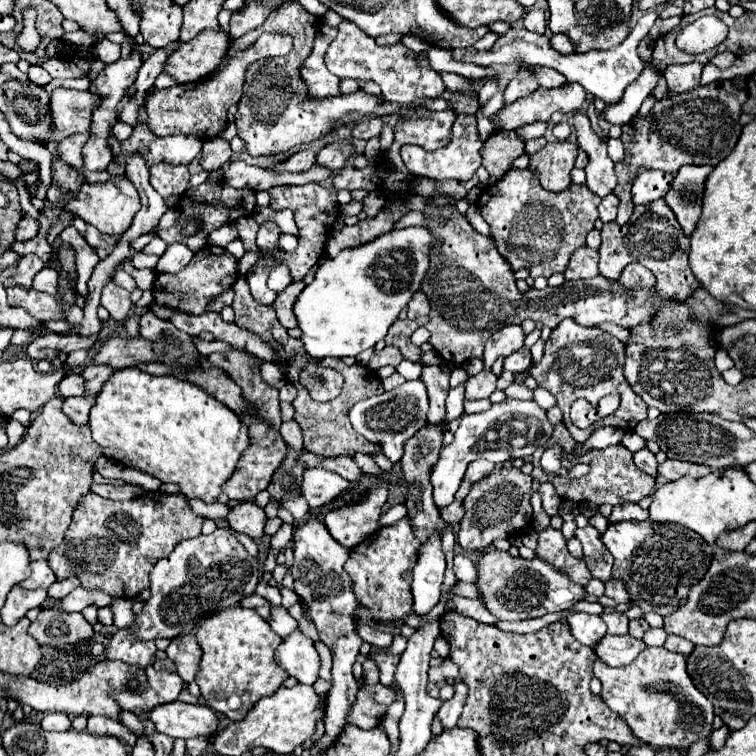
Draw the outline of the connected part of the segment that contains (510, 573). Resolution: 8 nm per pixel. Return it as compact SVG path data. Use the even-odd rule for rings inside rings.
M489 548L481 558L475 560L475 564L479 568L477 588L481 590L483 602L489 612L495 614L499 620L525 620L543 616L547 612L565 610L571 608L575 602L583 600L585 594L583 586L567 580L567 576L553 570L539 556L535 560L525 560L513 558L509 556L509 552Z

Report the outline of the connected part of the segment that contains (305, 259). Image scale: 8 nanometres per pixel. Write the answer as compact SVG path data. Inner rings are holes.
M305 184L305 186L273 186L269 190L271 196L271 208L291 208L295 214L295 222L299 226L299 246L293 254L285 254L285 262L291 270L293 282L299 282L305 278L309 268L317 264L317 260L325 252L325 240L331 232L331 224L339 216L339 204L337 204L337 190L335 188L323 188L319 184Z

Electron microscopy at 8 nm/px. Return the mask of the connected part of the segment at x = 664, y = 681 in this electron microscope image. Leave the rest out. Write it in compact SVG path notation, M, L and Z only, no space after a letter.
M647 648L639 654L639 658L627 666L613 668L603 664L603 660L595 660L593 676L601 680L603 690L601 698L605 704L621 714L631 726L633 734L639 736L653 748L689 748L697 740L707 740L713 732L713 704L695 688L689 672L687 672L687 656L669 652L667 648Z

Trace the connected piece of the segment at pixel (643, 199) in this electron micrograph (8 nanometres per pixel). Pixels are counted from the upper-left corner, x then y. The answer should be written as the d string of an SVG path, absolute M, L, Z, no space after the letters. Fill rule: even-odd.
M643 170L635 182L633 182L633 202L635 204L649 204L653 200L659 200L667 194L667 188L671 188L673 176L663 170Z

